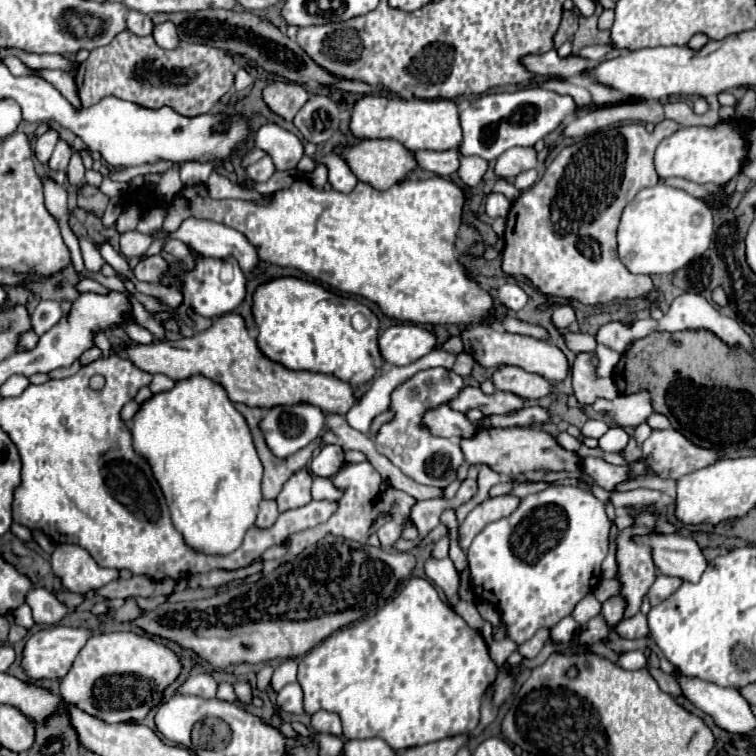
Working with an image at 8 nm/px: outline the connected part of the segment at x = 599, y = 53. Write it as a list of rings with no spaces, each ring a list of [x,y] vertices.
[[[612,44],[608,45],[595,45],[595,46],[590,46],[590,47],[585,47],[582,50],[580,50],[577,53],[571,53],[570,55],[578,55],[582,56],[582,58],[594,61],[594,62],[599,62],[604,59],[605,55],[615,48],[613,47]]]

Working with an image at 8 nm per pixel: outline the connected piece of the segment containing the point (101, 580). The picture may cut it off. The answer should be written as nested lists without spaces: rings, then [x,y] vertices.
[[[65,545],[61,549],[63,551],[55,551],[59,557],[55,557],[53,573],[63,579],[67,591],[87,593],[89,589],[99,589],[119,577],[117,569],[99,567],[93,557],[77,545]]]

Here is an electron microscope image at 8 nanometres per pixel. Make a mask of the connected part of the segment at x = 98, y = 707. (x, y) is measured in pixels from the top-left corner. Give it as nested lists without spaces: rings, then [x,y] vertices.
[[[99,633],[89,637],[89,643],[79,651],[69,675],[61,681],[59,689],[67,703],[73,703],[87,715],[93,715],[105,723],[141,721],[151,711],[151,707],[161,703],[165,687],[179,677],[179,671],[179,657],[167,647],[155,643],[151,637],[141,637],[135,633]]]

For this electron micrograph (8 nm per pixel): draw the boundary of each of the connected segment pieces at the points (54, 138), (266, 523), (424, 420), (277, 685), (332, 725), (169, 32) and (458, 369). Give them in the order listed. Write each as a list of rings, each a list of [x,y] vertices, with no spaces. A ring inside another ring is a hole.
[[[53,129],[47,131],[45,135],[37,137],[35,147],[33,147],[33,153],[35,153],[37,161],[47,163],[49,157],[51,157],[51,153],[53,153],[53,149],[55,149],[55,145],[57,145],[57,141],[59,141],[59,135],[57,135],[57,131],[53,131]]]
[[[261,501],[261,507],[259,507],[259,515],[257,515],[257,521],[255,521],[255,527],[271,527],[275,521],[277,521],[277,503],[275,501]]]
[[[433,407],[433,411],[425,411],[421,417],[421,427],[437,437],[471,437],[475,433],[475,425],[459,411],[445,407]]]
[[[286,659],[282,664],[275,668],[271,685],[278,692],[288,683],[297,680],[298,664],[294,659]]]
[[[317,711],[311,717],[311,727],[317,733],[329,733],[329,735],[341,735],[341,719],[335,713],[329,711]]]
[[[165,21],[161,25],[155,25],[153,29],[153,39],[157,41],[159,47],[165,47],[165,49],[173,49],[179,45],[179,37],[177,37],[177,29],[173,23]]]
[[[462,351],[457,356],[452,370],[457,374],[466,377],[471,374],[474,364],[475,360],[472,355],[468,354],[465,351]]]

